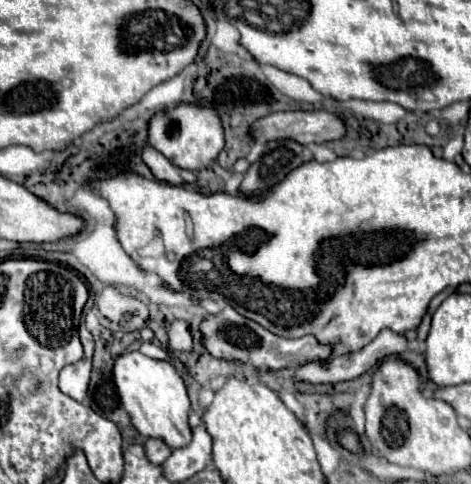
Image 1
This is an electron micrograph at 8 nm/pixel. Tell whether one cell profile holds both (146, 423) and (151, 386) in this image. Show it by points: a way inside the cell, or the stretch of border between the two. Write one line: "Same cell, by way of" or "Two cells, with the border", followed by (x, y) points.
Same cell, by way of (128, 400), (136, 382)

